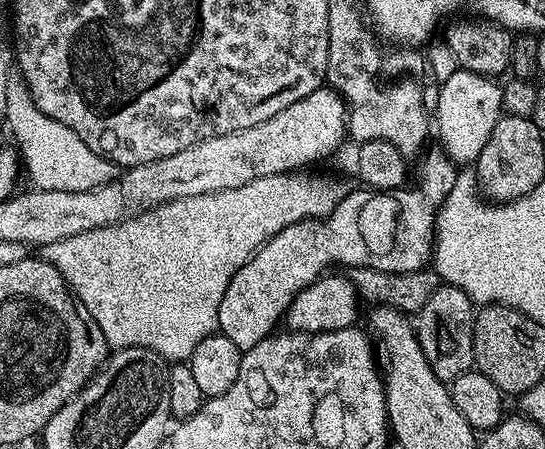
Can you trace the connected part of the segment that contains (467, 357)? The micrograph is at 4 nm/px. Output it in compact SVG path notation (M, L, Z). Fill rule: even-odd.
M440 285L428 297L428 305L416 316L416 334L432 373L443 381L452 381L474 367L474 316L476 305L459 287Z

